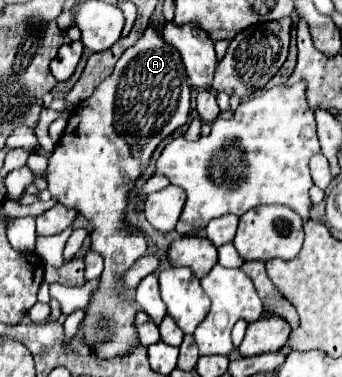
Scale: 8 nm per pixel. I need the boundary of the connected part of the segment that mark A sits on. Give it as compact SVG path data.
M150 26L142 34L142 38L122 54L122 58L114 66L114 72L104 82L100 82L100 86L96 86L94 94L74 108L66 126L66 134L62 136L52 156L48 158L48 172L44 178L48 182L48 190L52 198L70 208L76 208L80 214L84 214L90 220L92 224L90 250L104 258L104 272L100 276L100 284L92 292L84 320L80 322L78 328L78 336L84 338L92 354L100 360L122 356L128 352L128 348L132 350L136 344L140 346L138 332L134 326L138 304L134 300L124 300L122 278L136 264L136 260L146 254L148 246L140 234L128 232L124 228L126 194L132 190L134 180L146 168L154 148L188 120L188 112L190 112L190 84L184 64L178 56L178 50L166 44L158 36L156 28Z

